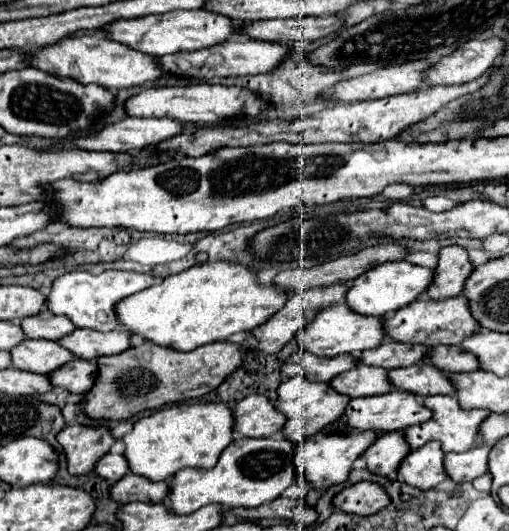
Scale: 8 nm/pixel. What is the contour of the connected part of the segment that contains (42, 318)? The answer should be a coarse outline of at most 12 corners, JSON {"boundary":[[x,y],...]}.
{"boundary":[[46,308],[24,318],[20,328],[30,336],[58,336],[76,330],[64,316]]}

